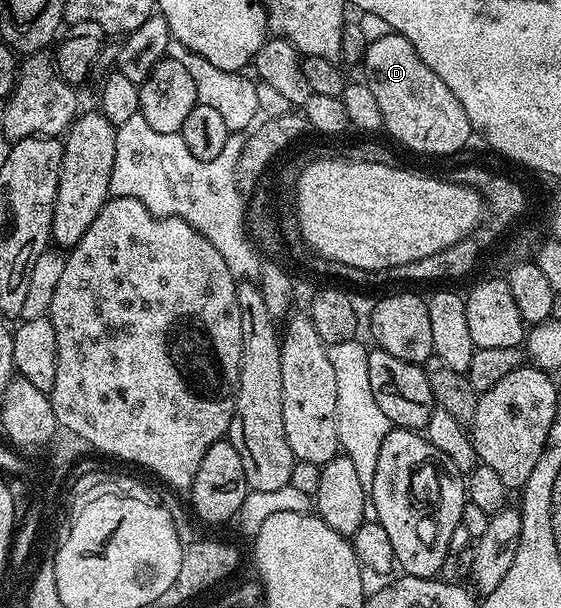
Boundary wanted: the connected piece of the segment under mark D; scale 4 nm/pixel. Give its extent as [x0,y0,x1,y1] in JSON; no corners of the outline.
[362,31,474,156]

